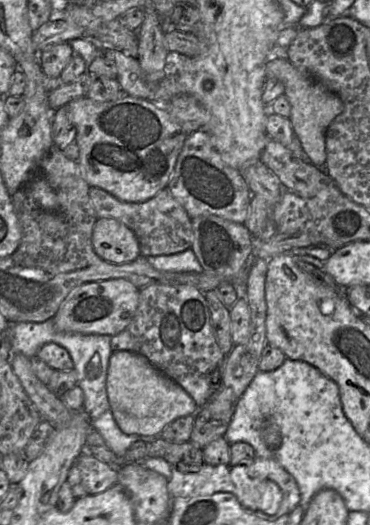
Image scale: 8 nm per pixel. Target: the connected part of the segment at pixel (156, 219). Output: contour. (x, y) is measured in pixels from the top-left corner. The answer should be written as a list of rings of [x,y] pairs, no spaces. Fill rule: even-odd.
[[[90,187],[89,197],[98,218],[114,218],[133,231],[140,245],[141,256],[171,255],[192,246],[191,218],[167,187],[145,202],[124,202],[97,187]]]

